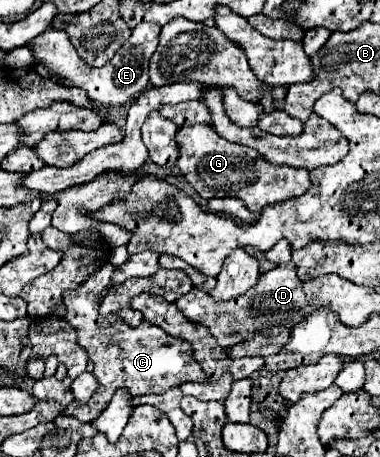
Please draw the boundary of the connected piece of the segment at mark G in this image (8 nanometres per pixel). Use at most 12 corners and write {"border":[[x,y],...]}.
{"border":[[184,126],[176,166],[206,200],[252,212],[298,198],[306,170],[270,166],[212,126]]}

